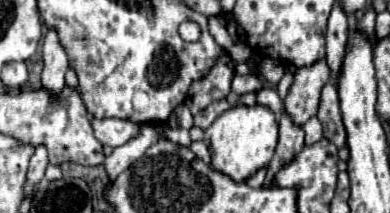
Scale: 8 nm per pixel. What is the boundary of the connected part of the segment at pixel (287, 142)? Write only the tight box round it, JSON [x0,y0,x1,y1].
[264,113,304,187]

